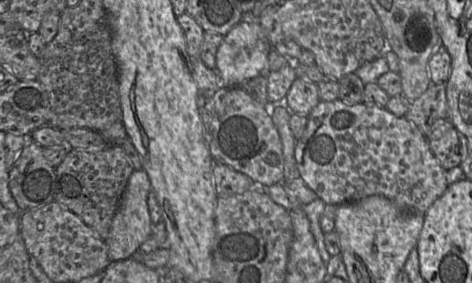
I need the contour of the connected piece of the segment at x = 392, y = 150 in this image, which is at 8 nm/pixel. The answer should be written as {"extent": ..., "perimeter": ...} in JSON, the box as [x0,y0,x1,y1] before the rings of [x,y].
{"extent":[295,99,447,214],"perimeter":[[[341,99],[321,101],[308,115],[302,137],[296,141],[295,160],[299,176],[326,204],[340,205],[372,195],[382,195],[401,211],[425,214],[447,189],[446,170],[430,149],[427,137],[405,117],[396,117],[385,107],[364,102],[347,105]]]}

